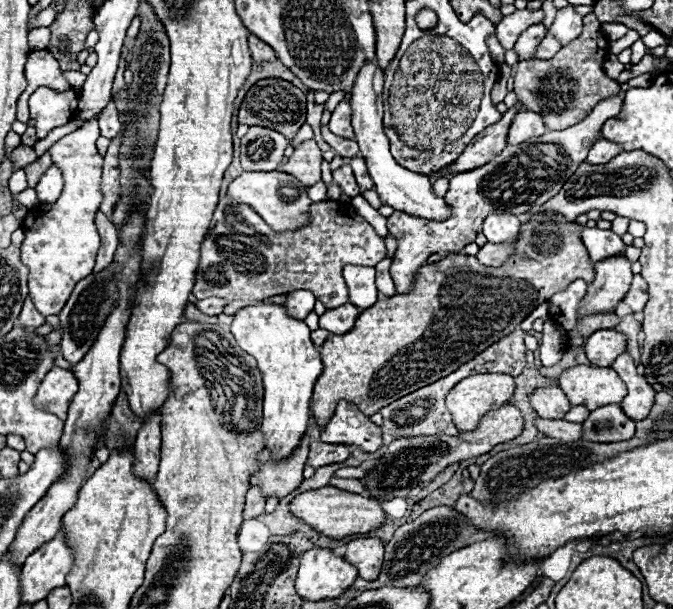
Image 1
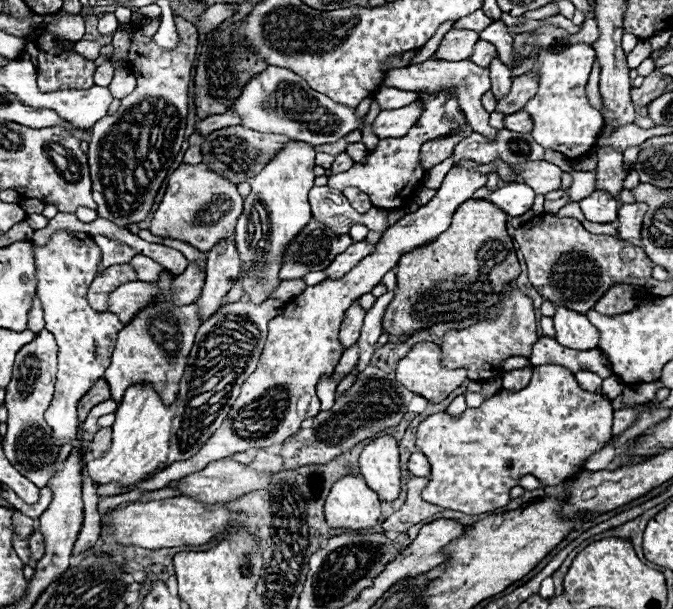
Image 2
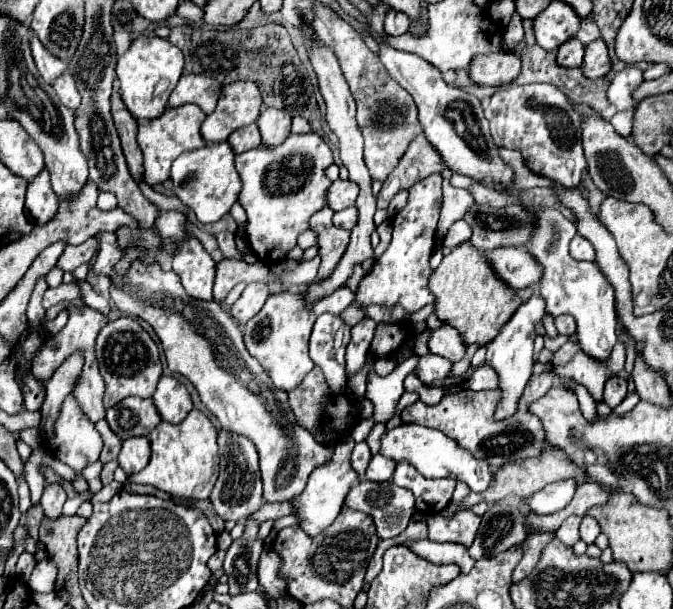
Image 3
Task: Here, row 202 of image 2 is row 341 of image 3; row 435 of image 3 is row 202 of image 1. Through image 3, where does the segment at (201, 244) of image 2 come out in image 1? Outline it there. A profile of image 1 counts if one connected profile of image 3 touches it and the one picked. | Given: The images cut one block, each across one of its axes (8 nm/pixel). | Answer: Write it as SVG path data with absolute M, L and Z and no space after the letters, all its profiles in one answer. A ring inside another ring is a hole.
M242 172L228 186L226 198L238 200L238 202L254 208L254 212L258 212L262 216L262 220L276 232L296 230L296 228L304 226L308 220L308 216L306 216L308 206L312 204L312 200L306 194L306 186L300 184L294 176L284 174L284 172Z

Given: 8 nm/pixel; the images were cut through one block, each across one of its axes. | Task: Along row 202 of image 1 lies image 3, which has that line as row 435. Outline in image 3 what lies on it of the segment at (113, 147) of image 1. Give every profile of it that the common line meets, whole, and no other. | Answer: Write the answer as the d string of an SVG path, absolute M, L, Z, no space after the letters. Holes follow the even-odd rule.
M100 420L100 422L96 424L96 430L100 432L100 436L102 436L102 440L104 440L104 448L102 448L102 454L100 454L100 462L106 464L106 462L110 462L110 460L116 460L118 454L120 454L122 440L110 430L110 426L108 426L104 420Z

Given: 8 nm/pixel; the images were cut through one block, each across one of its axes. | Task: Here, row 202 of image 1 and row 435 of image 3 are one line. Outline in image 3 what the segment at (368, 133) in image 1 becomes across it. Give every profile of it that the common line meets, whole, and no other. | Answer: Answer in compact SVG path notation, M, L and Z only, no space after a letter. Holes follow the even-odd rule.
M402 424L394 430L386 430L382 436L380 454L392 460L408 460L422 476L426 478L454 478L470 486L474 492L484 492L492 484L494 472L490 466L478 458L474 458L468 450L462 450L458 442L448 438L436 428L426 428L418 424Z

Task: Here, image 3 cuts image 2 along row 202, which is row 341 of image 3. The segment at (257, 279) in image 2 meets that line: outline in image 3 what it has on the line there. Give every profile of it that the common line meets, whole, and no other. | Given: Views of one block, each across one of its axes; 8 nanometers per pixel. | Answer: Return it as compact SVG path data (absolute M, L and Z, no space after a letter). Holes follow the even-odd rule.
M342 286L338 288L332 296L322 298L314 310L308 310L302 302L302 294L272 294L266 304L262 306L262 310L258 312L258 316L254 316L250 322L244 324L244 342L248 352L260 362L260 366L268 372L268 376L272 378L272 382L280 388L280 390L292 390L296 388L302 378L314 368L314 362L308 356L308 338L310 338L310 330L318 318L318 314L322 312L334 312L334 314L342 314L342 310L346 310L346 306L350 306L350 302L354 302L354 294L350 292L350 288Z

